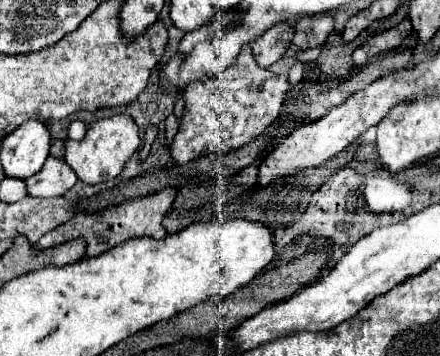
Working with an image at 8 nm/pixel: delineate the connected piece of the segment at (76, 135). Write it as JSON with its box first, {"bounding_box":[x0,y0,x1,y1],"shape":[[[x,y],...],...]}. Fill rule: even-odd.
{"bounding_box":[68,119,86,141],"shape":[[[80,119],[72,121],[70,127],[68,127],[68,139],[76,139],[76,141],[80,141],[84,135],[86,135],[86,123],[80,121]]]}

